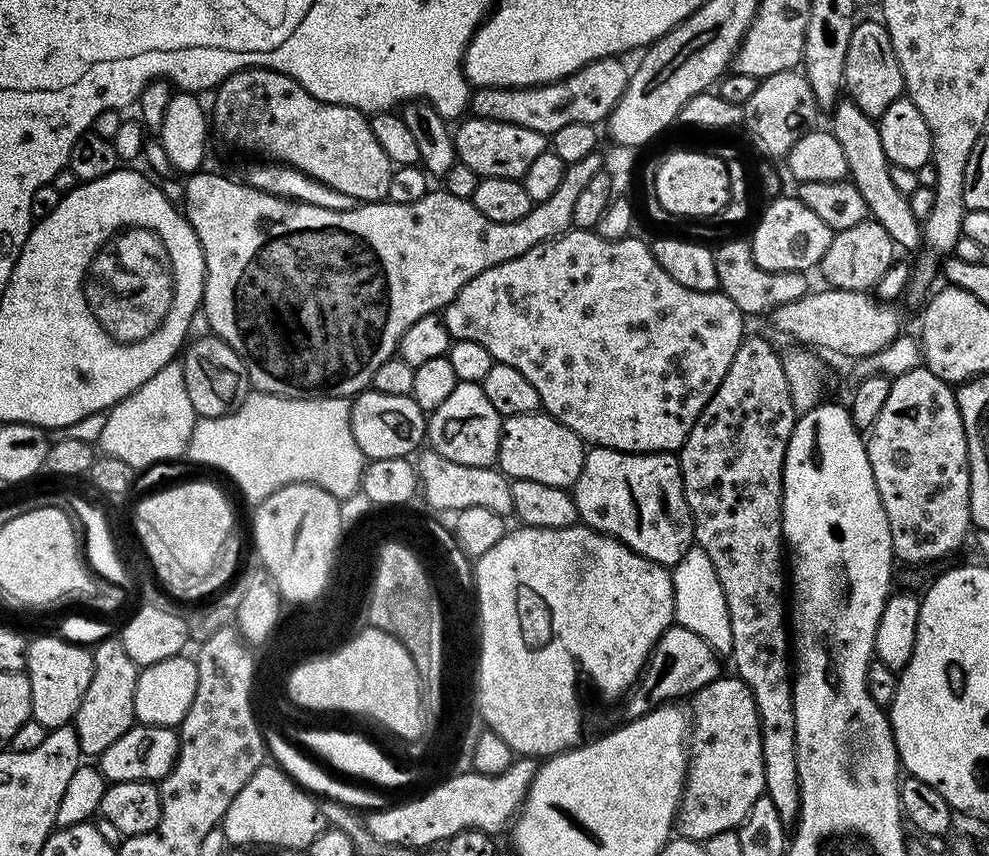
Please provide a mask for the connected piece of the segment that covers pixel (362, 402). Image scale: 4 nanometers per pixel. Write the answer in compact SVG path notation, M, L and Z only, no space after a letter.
M365 390L351 401L352 413L350 414L350 426L354 434L354 442L362 450L362 454L369 461L385 460L386 458L408 458L413 454L419 444L423 445L426 440L426 413L420 409L418 402L414 402L411 396L399 396L398 394L382 394Z

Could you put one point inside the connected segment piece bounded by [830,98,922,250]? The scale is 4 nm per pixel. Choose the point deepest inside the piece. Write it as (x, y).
(859, 135)

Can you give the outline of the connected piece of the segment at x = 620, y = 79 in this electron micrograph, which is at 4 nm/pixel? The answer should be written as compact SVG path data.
M607 56L552 84L534 88L481 88L471 97L470 108L475 115L487 120L510 122L545 134L551 134L569 122L599 125L607 121L614 106L618 106L628 85L630 68L622 61L620 56Z

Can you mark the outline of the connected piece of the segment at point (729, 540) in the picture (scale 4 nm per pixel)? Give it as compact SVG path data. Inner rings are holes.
M748 334L738 346L738 354L734 354L734 362L730 362L726 378L722 378L710 402L706 402L702 414L698 414L694 430L690 430L678 453L684 497L692 511L695 547L701 548L706 558L714 562L714 574L718 574L722 594L726 594L732 635L730 659L736 667L733 669L735 675L750 686L758 706L762 762L766 770L764 791L774 801L778 818L782 818L785 826L795 825L800 814L793 677L790 675L790 624L786 619L786 545L782 530L784 459L797 419L781 353L772 349L770 341Z

